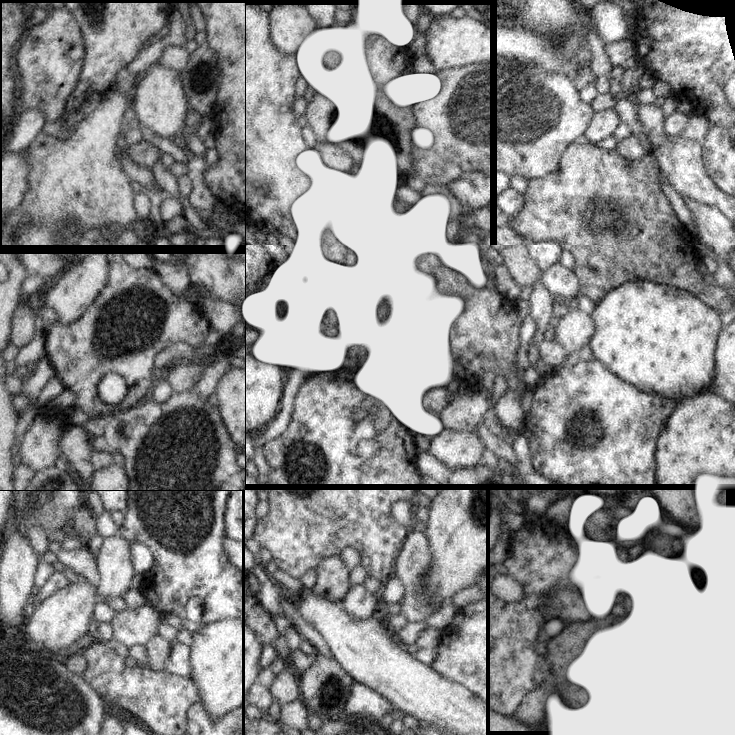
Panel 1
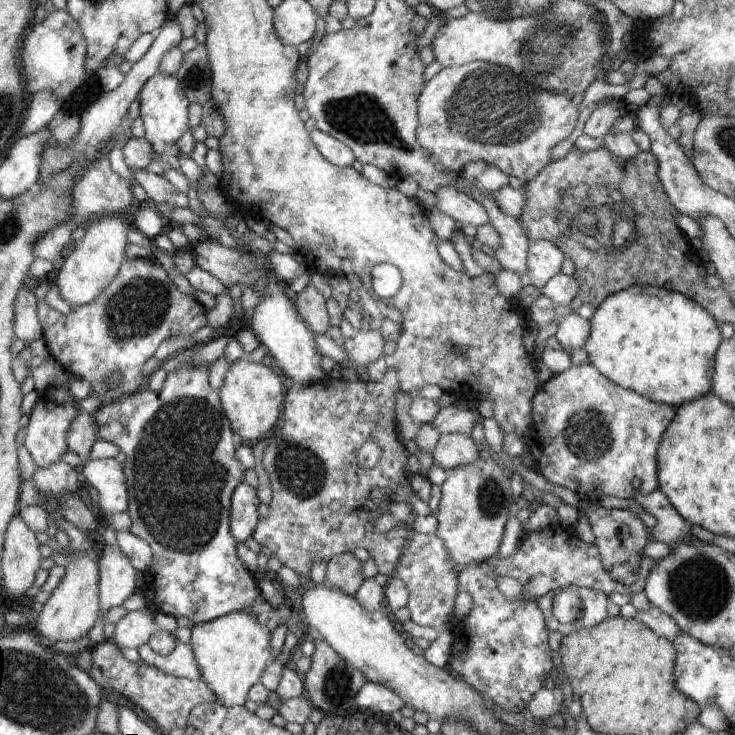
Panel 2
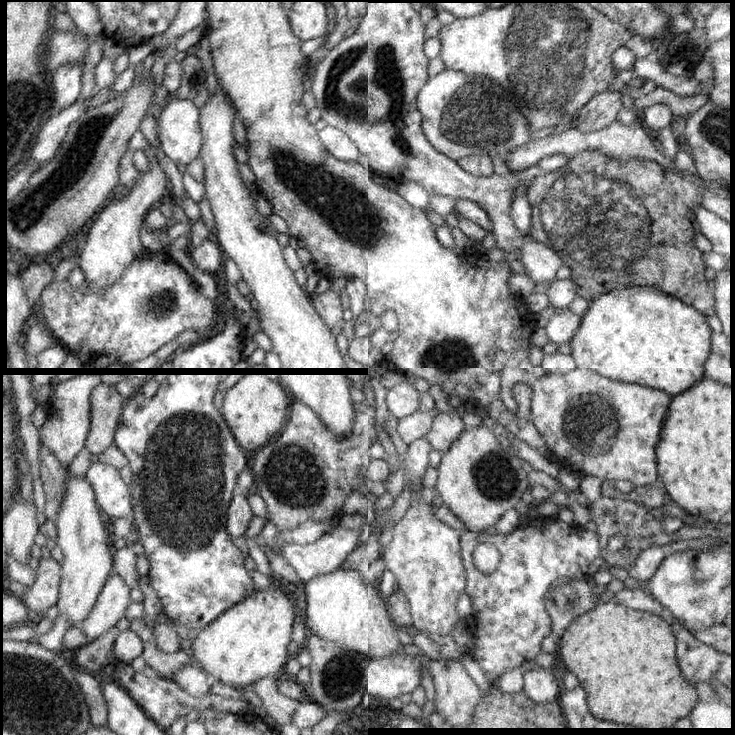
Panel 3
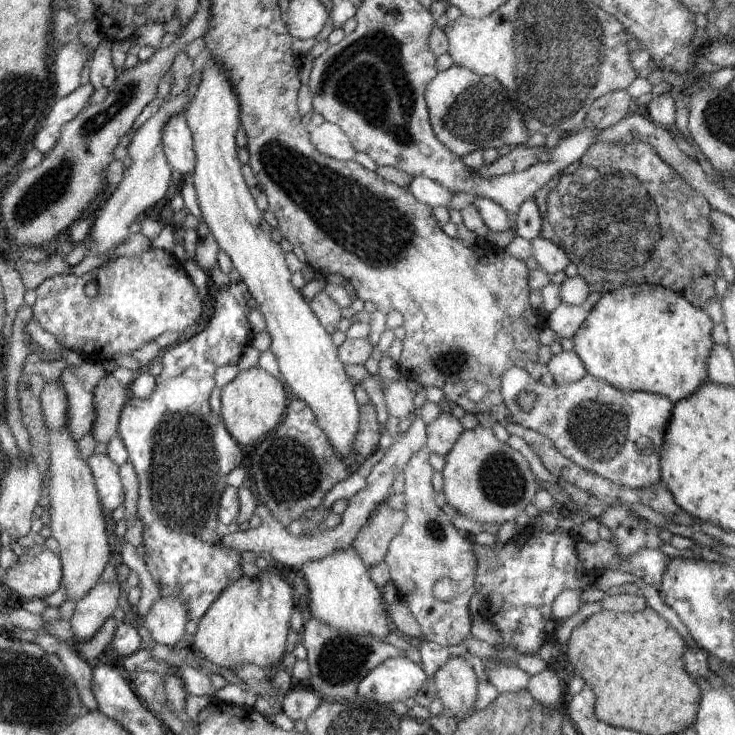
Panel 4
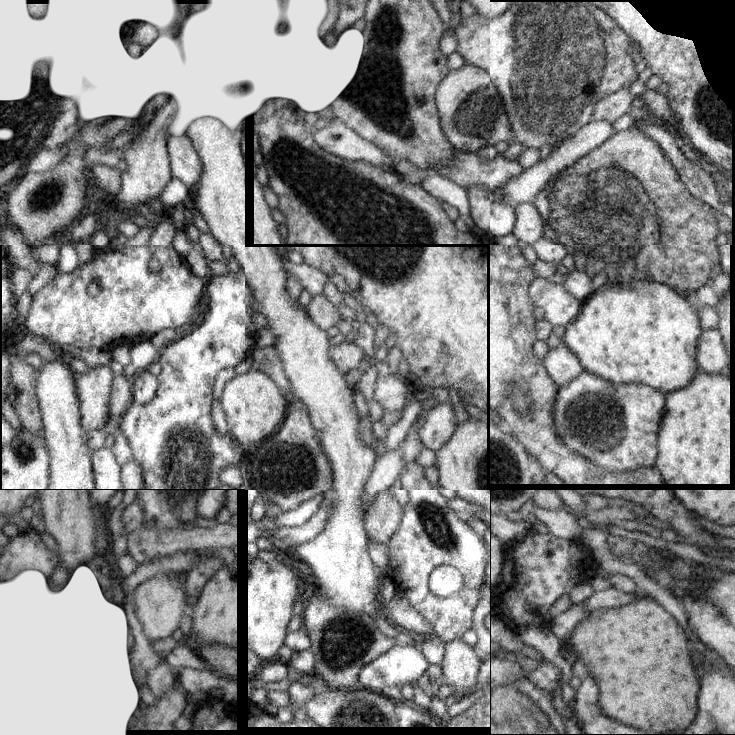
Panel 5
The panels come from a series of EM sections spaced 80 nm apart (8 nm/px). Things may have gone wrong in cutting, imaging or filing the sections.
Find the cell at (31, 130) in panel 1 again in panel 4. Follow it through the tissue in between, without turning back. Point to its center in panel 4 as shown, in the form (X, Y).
(67, 70)

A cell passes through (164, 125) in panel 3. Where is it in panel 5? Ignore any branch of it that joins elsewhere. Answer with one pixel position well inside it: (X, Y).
(186, 165)

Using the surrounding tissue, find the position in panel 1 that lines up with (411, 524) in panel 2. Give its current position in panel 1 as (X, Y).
(406, 523)

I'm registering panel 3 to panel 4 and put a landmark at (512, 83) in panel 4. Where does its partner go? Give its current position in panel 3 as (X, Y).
(506, 86)

